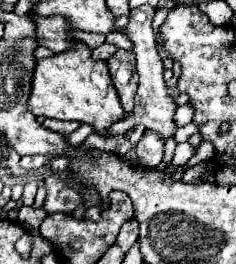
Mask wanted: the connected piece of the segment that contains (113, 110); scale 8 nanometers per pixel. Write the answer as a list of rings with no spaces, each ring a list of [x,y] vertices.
[[[81,40],[71,42],[71,48],[65,52],[37,60],[29,94],[29,110],[35,116],[57,118],[57,120],[79,120],[83,124],[95,126],[95,130],[99,130],[101,134],[113,122],[123,118],[123,108],[111,84],[107,64],[103,60],[101,62],[91,60],[91,48]]]

